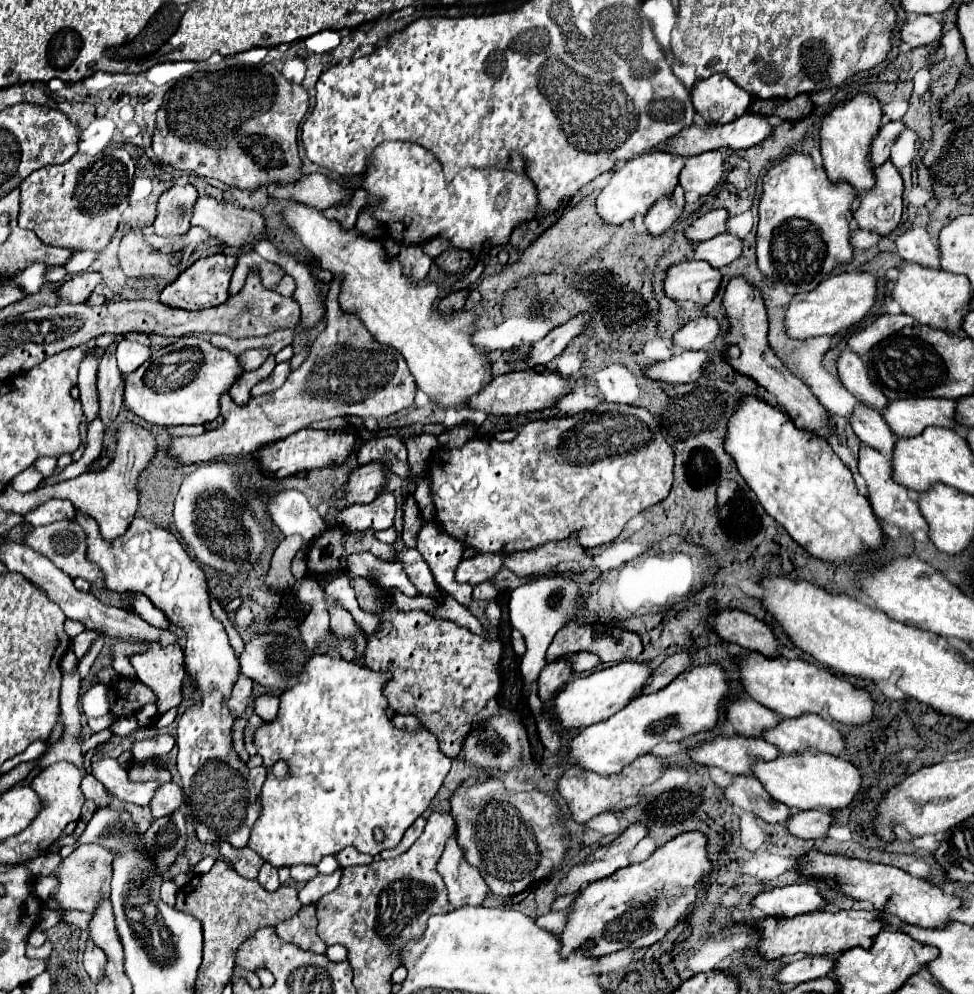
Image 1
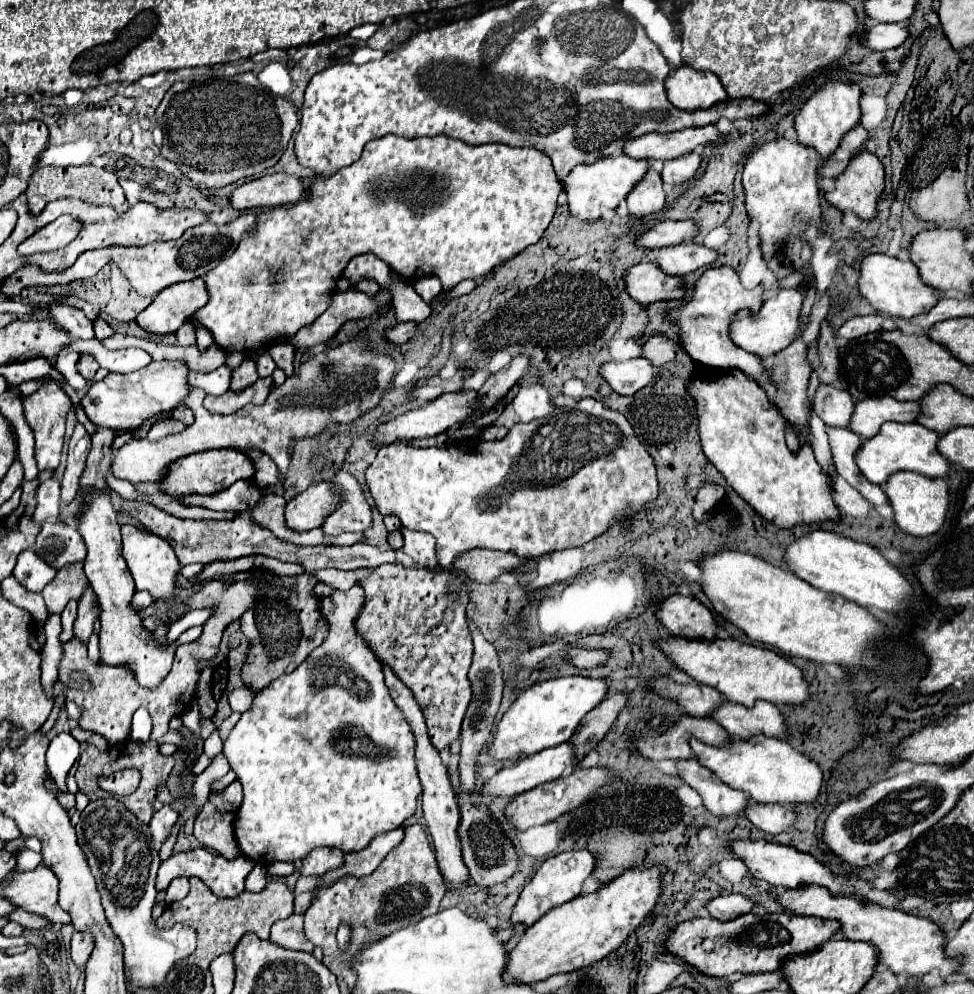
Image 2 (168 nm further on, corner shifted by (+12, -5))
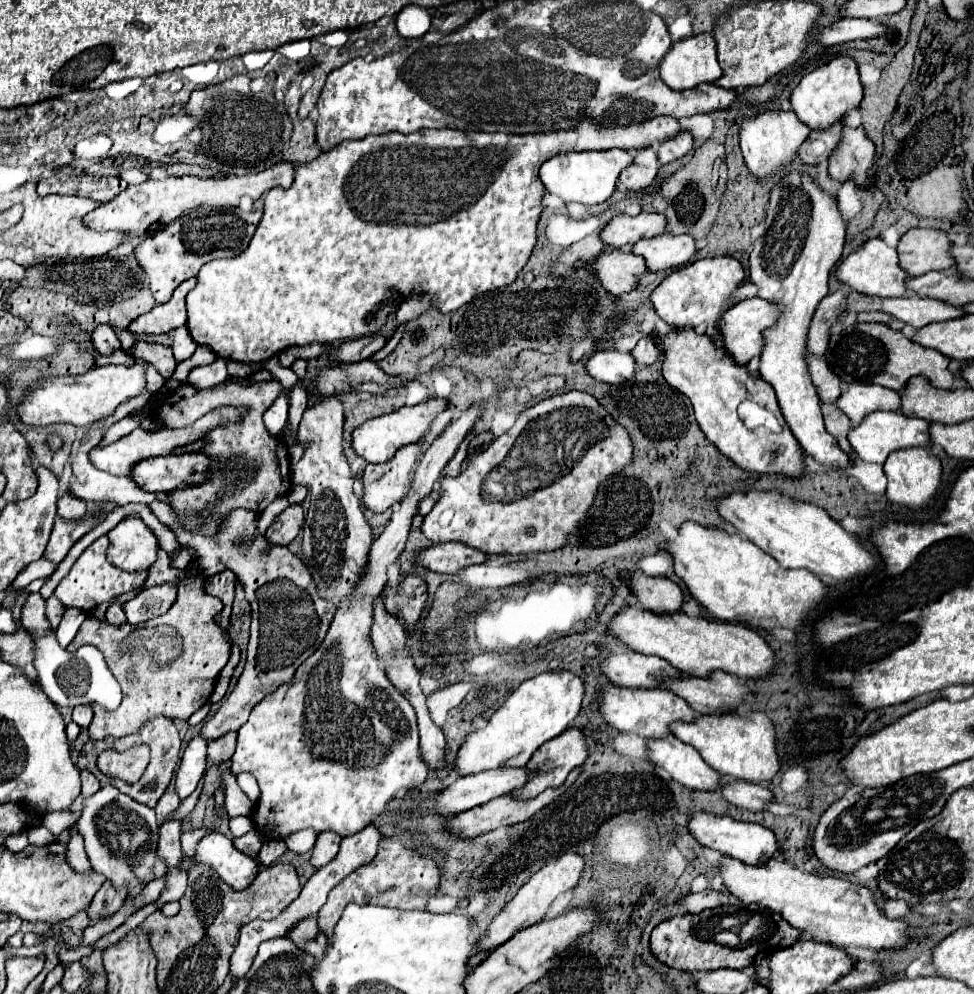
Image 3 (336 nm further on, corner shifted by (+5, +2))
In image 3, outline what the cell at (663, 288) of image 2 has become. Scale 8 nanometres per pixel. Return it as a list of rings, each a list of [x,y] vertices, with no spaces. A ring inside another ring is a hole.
[[[617,248],[603,252],[593,264],[593,268],[601,284],[605,286],[605,290],[615,296],[635,290],[639,284],[639,278],[649,272],[641,256],[635,256],[631,252],[623,252]]]

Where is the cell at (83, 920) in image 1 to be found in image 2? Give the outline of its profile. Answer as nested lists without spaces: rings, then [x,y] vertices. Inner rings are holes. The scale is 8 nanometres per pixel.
[[[16,909],[16,911],[8,913],[8,921],[14,921],[14,923],[22,925],[24,929],[42,929],[42,927],[48,927],[50,925],[44,917],[30,915],[30,913],[22,911],[22,909]]]

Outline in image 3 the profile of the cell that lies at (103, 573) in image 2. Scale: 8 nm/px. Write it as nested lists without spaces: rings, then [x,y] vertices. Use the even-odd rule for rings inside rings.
[[[111,604],[111,606],[107,608],[107,614],[105,614],[105,616],[107,616],[107,622],[113,624],[113,626],[121,626],[121,624],[127,622],[121,604]]]

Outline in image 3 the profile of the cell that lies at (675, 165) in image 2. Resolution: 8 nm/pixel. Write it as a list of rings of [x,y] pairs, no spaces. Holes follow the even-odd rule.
[[[681,132],[677,138],[667,140],[659,146],[659,162],[669,164],[675,160],[681,160],[693,150],[693,136],[689,132]]]

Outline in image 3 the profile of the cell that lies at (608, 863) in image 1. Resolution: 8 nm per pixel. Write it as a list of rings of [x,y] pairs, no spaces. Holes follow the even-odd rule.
[[[563,852],[561,856],[553,858],[551,862],[547,862],[539,872],[535,872],[529,882],[517,892],[517,896],[501,910],[499,916],[493,918],[493,922],[489,924],[489,930],[487,930],[487,936],[481,938],[479,942],[479,948],[477,950],[491,950],[495,946],[501,946],[503,942],[507,942],[513,934],[517,934],[519,930],[527,928],[527,926],[533,926],[537,922],[543,920],[543,916],[547,914],[547,910],[551,908],[553,900],[563,894],[565,890],[573,888],[581,874],[583,874],[583,868],[585,868],[585,858],[581,854],[575,854],[575,852]]]

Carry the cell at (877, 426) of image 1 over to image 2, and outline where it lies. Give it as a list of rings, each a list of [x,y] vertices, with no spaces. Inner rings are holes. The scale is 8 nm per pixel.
[[[820,383],[814,395],[814,413],[830,427],[848,427],[854,401],[844,389]]]

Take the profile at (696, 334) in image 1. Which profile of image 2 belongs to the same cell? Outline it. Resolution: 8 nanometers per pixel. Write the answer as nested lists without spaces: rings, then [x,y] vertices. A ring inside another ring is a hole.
[[[664,335],[648,337],[642,345],[642,357],[648,359],[654,367],[662,367],[664,363],[674,359],[674,345],[676,345],[676,341],[672,341],[670,337],[664,337]]]

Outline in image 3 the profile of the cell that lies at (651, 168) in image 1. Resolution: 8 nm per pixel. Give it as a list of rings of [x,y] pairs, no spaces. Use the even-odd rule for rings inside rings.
[[[599,150],[599,152],[565,152],[559,154],[551,160],[547,160],[541,170],[539,170],[539,178],[545,184],[545,188],[551,194],[557,194],[563,198],[565,204],[571,202],[581,202],[581,204],[601,204],[605,200],[609,200],[617,188],[617,180],[619,180],[619,172],[623,172],[623,168],[631,166],[633,162],[633,154],[629,154],[627,150]]]

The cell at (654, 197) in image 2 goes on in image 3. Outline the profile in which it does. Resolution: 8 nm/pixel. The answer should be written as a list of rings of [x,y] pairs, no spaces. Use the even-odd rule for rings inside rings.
[[[643,148],[635,154],[633,164],[621,172],[619,182],[631,192],[641,192],[653,186],[657,172],[659,172],[657,152],[653,148]]]

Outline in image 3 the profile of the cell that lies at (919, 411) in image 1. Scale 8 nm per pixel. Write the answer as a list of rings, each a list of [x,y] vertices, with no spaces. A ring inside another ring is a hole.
[[[851,384],[837,400],[837,406],[849,416],[849,420],[859,424],[863,416],[877,410],[899,410],[901,394],[877,384]]]

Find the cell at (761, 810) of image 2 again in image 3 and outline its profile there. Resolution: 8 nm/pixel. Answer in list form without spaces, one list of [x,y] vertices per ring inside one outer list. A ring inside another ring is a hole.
[[[733,780],[725,782],[721,792],[737,808],[747,808],[751,812],[763,812],[767,810],[767,804],[773,802],[773,792],[767,784],[749,784],[743,780]]]

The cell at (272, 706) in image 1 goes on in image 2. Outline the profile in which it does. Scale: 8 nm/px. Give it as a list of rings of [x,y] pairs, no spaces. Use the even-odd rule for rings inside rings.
[[[246,687],[234,689],[234,691],[230,691],[230,695],[228,695],[228,703],[230,703],[232,711],[238,711],[238,713],[248,711],[248,707],[252,705],[252,699],[254,699],[254,695],[252,695],[252,691],[248,691]]]

